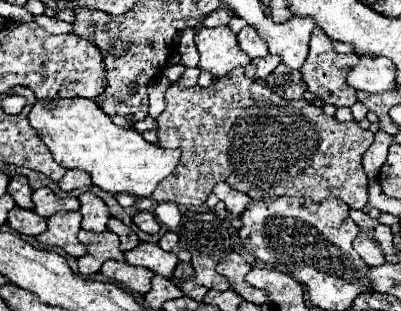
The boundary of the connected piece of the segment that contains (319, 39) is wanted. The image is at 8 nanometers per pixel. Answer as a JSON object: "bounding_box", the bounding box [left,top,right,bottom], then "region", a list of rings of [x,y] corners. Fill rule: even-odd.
{"bounding_box":[302,27,358,107],"region":[[[316,27],[312,31],[308,59],[302,67],[302,75],[304,75],[304,81],[308,85],[308,91],[312,91],[324,103],[332,103],[336,107],[352,107],[358,99],[356,99],[356,89],[346,83],[346,69],[352,67],[352,63],[356,63],[356,59],[358,59],[356,55],[336,53],[332,47],[332,39],[328,39],[328,35],[324,35],[324,31],[320,27]]]}

